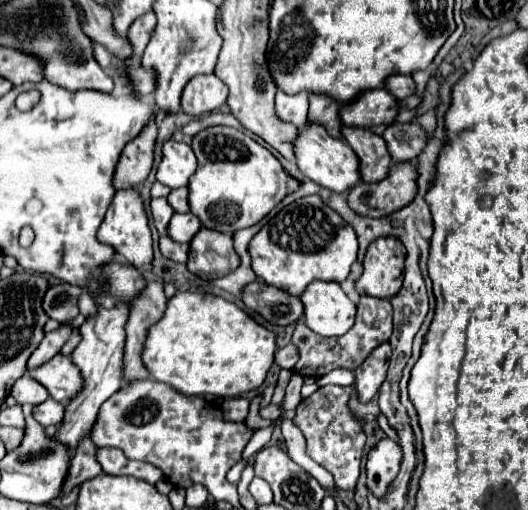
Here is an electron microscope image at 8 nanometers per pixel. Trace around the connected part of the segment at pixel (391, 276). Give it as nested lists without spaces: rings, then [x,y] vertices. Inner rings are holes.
[[[397,237],[375,239],[365,253],[363,273],[355,287],[361,295],[371,295],[379,299],[393,297],[401,287],[401,277],[405,269],[405,247]]]

